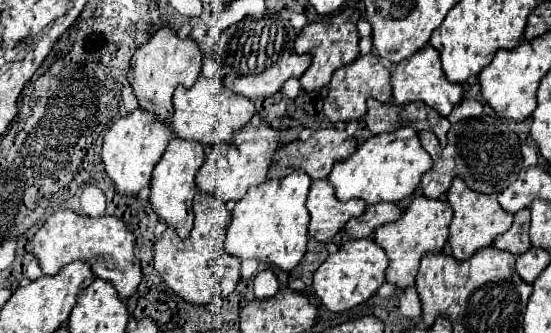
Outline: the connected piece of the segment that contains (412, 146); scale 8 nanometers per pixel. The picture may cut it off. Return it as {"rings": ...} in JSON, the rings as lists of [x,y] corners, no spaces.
{"rings":[[[404,125],[392,133],[380,133],[368,137],[362,145],[358,145],[358,149],[348,159],[334,163],[328,181],[332,183],[336,197],[340,201],[360,197],[368,205],[374,205],[378,201],[398,203],[400,199],[414,193],[422,173],[426,173],[430,167],[432,167],[432,159],[424,151],[416,129]]]}

